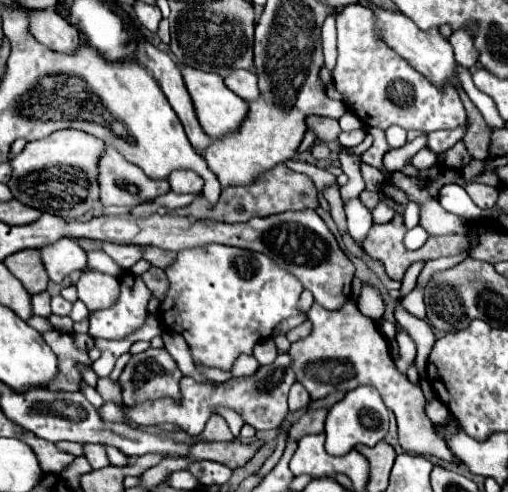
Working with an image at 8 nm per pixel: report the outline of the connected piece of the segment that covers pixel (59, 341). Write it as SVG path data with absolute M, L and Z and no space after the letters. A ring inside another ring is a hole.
M53 329L53 331L43 333L41 337L59 359L57 377L53 381L49 381L49 385L43 385L43 387L49 391L81 391L83 375L81 375L79 365L91 367L91 359L87 355L87 351L83 351L75 345L75 339L71 333Z

